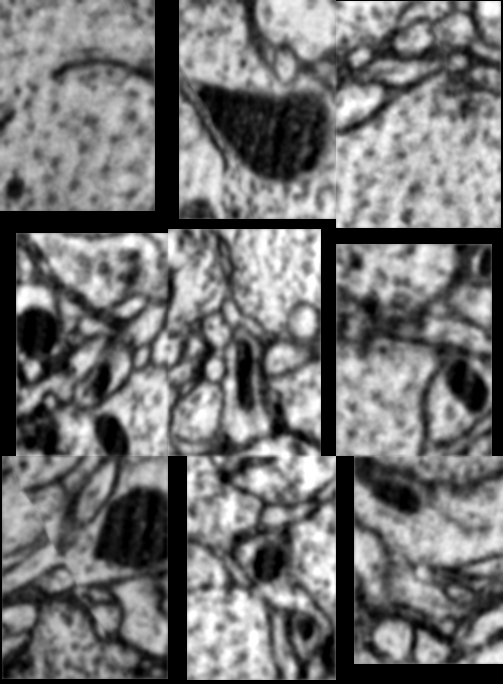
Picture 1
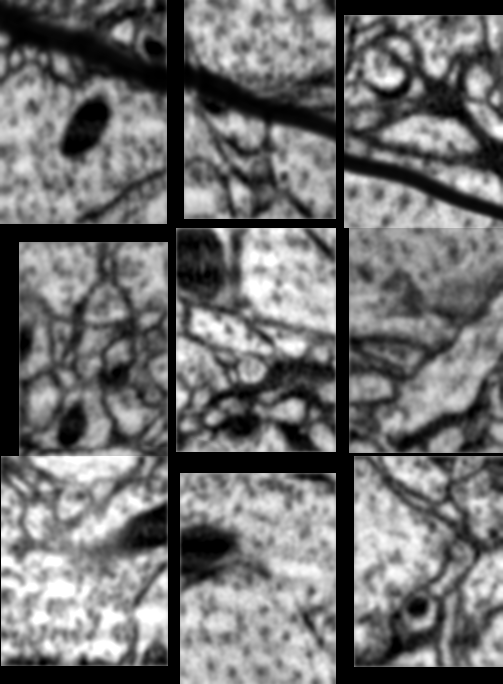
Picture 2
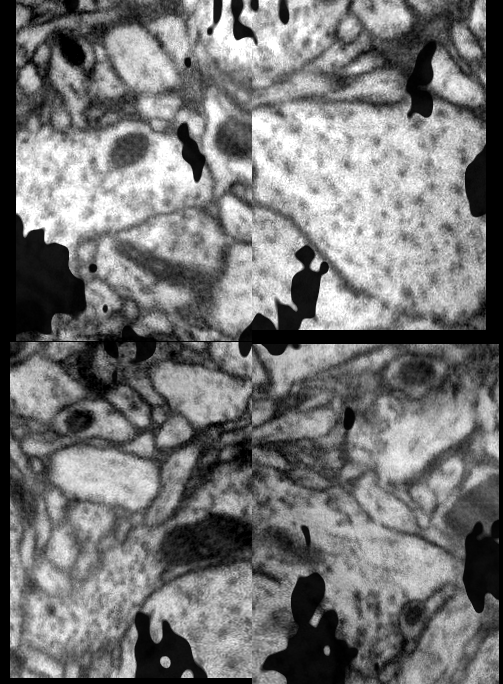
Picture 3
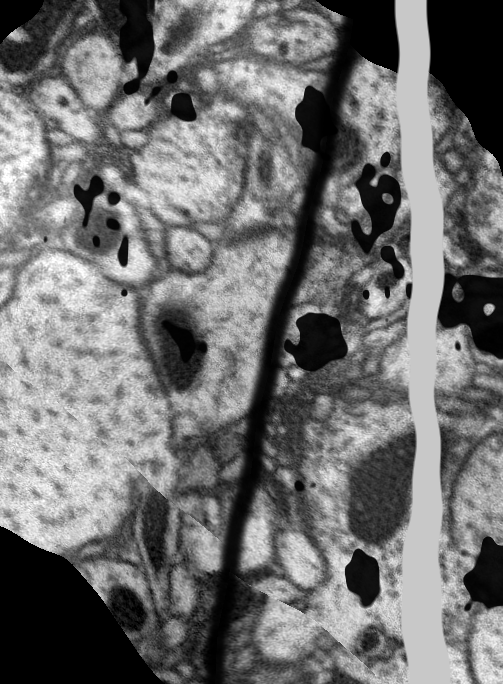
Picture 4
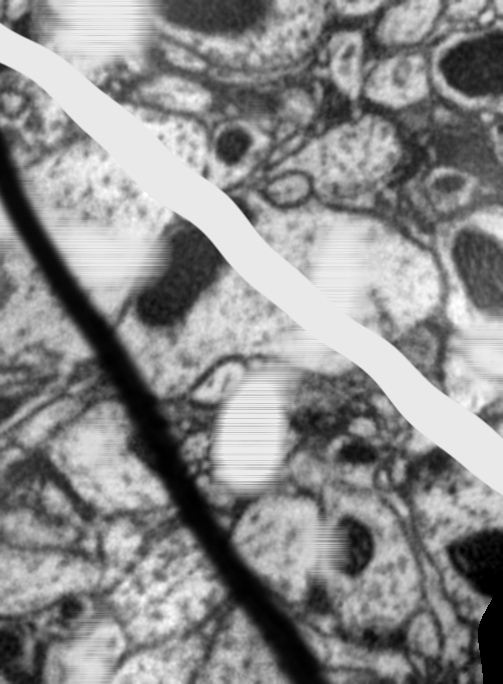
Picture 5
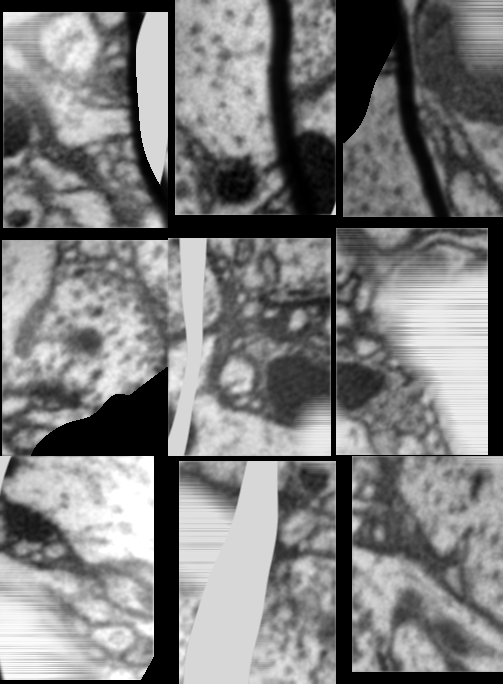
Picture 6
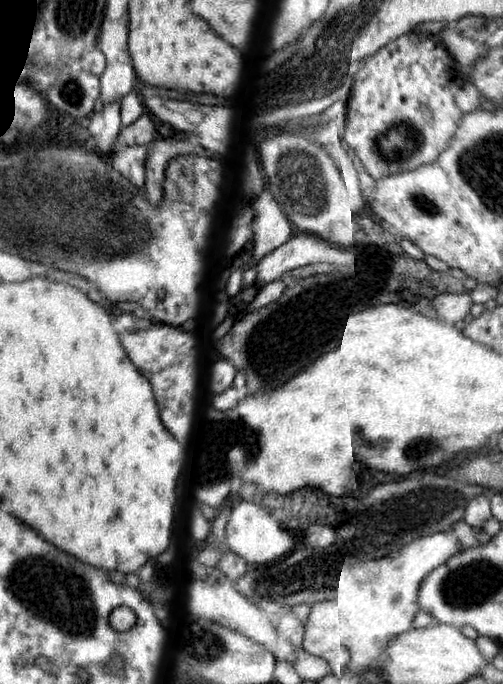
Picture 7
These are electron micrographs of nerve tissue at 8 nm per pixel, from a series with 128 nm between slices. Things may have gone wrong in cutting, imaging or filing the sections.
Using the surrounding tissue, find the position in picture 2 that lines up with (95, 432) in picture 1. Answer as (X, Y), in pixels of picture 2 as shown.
(88, 147)

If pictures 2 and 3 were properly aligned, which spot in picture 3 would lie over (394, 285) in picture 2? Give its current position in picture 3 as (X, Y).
(379, 283)

